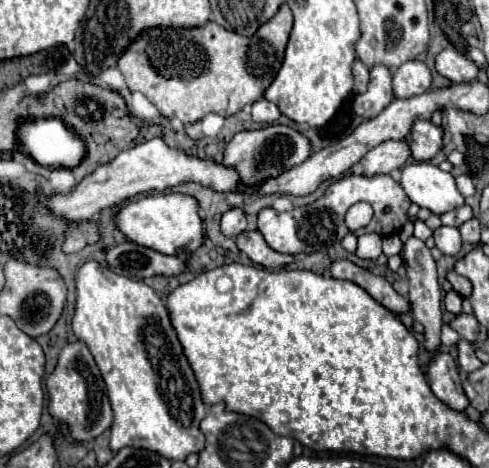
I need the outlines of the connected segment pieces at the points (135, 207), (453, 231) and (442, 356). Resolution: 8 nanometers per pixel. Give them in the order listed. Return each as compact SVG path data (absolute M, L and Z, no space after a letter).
M168 193L168 195L150 195L140 201L128 203L120 209L116 217L118 229L134 243L148 249L156 249L164 255L184 255L194 253L204 243L204 227L198 215L198 201L190 195Z
M440 227L440 229L436 229L434 239L436 239L436 247L444 255L454 257L462 249L462 237L460 237L460 231L456 227Z
M438 353L434 363L428 367L428 381L434 397L448 405L454 411L464 413L468 407L468 399L460 385L458 365L448 353Z

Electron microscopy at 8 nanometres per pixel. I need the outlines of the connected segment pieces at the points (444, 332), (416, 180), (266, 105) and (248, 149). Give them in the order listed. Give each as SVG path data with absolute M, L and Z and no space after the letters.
M444 324L441 330L441 343L446 346L456 345L459 341L459 334L453 330L448 324Z
M412 163L404 167L400 185L412 203L430 209L434 215L444 215L464 205L464 197L456 189L454 177L432 163Z
M264 97L252 105L252 119L256 123L260 123L260 125L270 125L270 123L278 121L280 115L282 115L280 109L274 103L270 103L268 99L264 99Z
M270 125L264 129L242 131L242 133L234 135L234 139L224 149L222 165L234 167L240 175L242 185L260 187L264 181L274 179L280 173L300 165L302 161L308 159L308 155L310 155L310 143L302 133L298 133L286 125Z

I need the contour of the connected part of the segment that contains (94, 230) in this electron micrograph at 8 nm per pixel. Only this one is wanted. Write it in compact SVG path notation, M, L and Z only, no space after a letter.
M88 221L88 223L78 223L76 227L68 227L64 231L64 253L76 253L76 251L82 251L84 247L92 245L100 241L100 227L98 223L94 221Z

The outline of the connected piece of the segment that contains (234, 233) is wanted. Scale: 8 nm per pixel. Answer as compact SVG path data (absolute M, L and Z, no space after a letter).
M230 209L222 215L222 233L226 237L238 237L246 231L246 217L240 209Z

